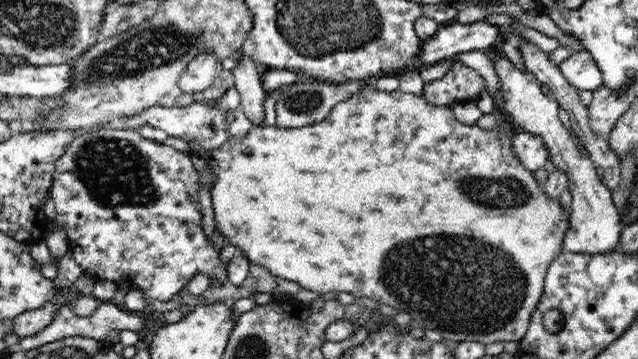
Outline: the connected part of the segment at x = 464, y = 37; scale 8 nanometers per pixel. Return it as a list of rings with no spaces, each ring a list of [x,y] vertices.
[[[454,21],[443,24],[434,37],[422,40],[425,52],[421,54],[421,59],[426,67],[435,66],[445,60],[454,60],[454,56],[462,52],[494,48],[503,37],[503,28],[484,21],[473,24]]]

